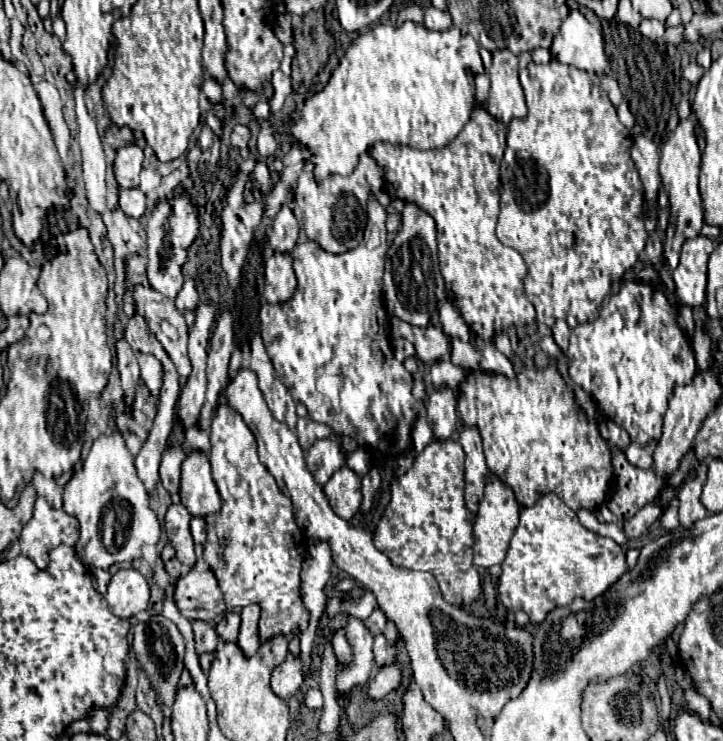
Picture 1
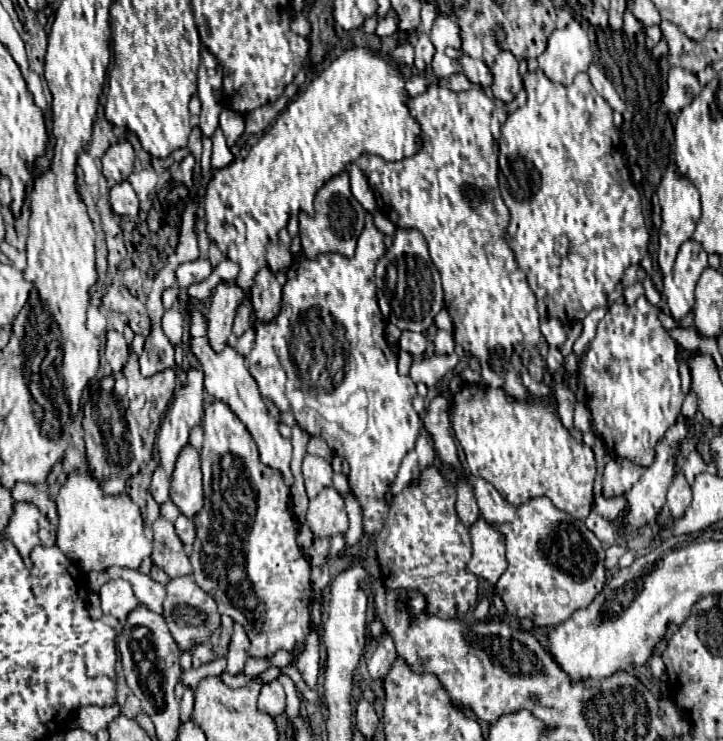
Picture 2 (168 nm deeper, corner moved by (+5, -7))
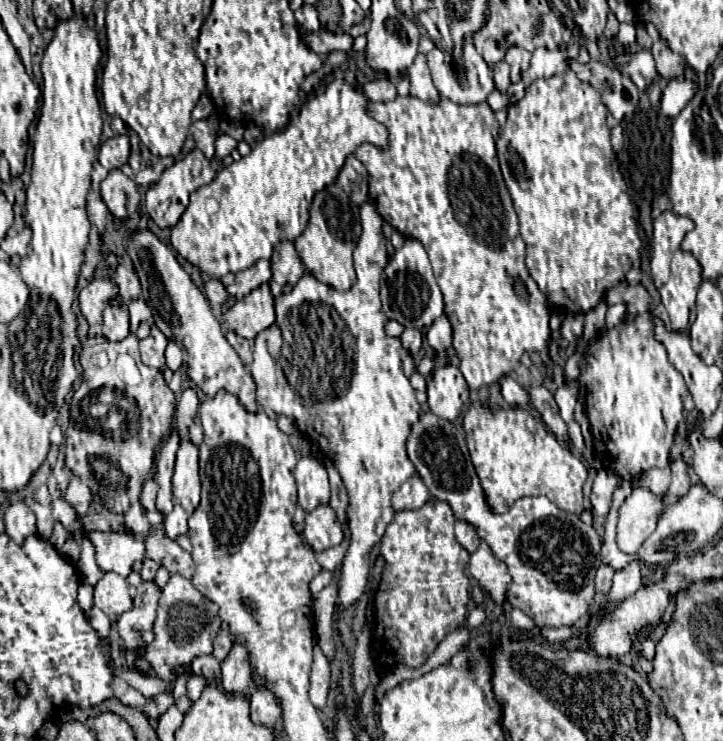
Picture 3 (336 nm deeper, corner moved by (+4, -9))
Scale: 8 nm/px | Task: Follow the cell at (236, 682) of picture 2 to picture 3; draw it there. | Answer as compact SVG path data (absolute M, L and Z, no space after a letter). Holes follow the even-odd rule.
M192 676L192 678L188 680L188 686L186 686L186 688L188 688L188 698L190 698L192 702L196 702L196 700L200 698L204 686L206 686L206 680L204 680L202 676Z

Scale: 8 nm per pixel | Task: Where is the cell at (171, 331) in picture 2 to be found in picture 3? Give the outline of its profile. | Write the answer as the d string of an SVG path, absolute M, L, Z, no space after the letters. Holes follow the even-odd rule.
M170 342L166 346L166 364L168 364L168 368L172 372L176 372L176 370L182 368L182 350L178 348L176 342Z

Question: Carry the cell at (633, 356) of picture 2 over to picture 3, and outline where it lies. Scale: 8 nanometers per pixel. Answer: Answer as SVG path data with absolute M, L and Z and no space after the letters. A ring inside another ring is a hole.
M648 312L638 314L632 322L622 322L598 338L584 356L584 370L579 383L585 390L585 405L590 430L594 436L594 450L606 470L616 472L624 480L634 480L650 468L666 468L668 452L674 442L678 422L684 418L682 400L688 394L680 372L668 362L666 348L654 340L654 326Z

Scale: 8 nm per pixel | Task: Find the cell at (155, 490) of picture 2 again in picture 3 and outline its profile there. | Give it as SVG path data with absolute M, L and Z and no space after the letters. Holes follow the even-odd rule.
M146 480L144 488L142 488L142 496L140 496L140 504L146 510L154 510L154 500L156 500L156 492L158 492L158 484L154 480Z

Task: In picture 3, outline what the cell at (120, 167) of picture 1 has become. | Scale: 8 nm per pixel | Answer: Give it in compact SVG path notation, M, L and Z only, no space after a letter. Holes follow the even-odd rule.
M114 136L114 138L108 138L100 146L98 160L106 170L114 170L114 168L120 168L122 164L126 164L128 154L130 154L128 136Z

